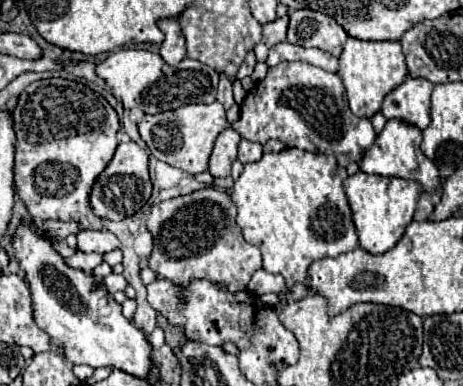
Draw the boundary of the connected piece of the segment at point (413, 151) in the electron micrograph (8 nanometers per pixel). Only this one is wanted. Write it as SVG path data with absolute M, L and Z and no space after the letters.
M388 120L384 130L376 136L374 146L364 154L360 160L360 170L366 174L380 174L380 176L396 176L396 178L406 178L406 180L416 180L426 192L434 192L440 184L440 172L434 166L432 160L420 152L420 142L422 142L422 132L416 126L410 126L400 120Z

